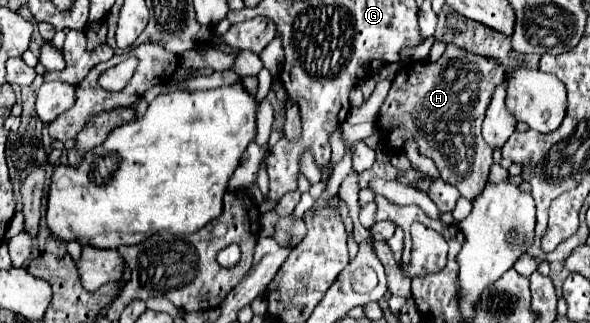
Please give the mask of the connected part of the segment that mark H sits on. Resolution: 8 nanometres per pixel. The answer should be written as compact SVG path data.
M449 44L437 62L409 62L397 72L377 118L377 130L391 152L399 152L409 136L417 138L419 154L431 158L441 180L453 184L469 202L485 188L493 150L481 136L485 106L493 86L505 78L497 60L475 56Z

